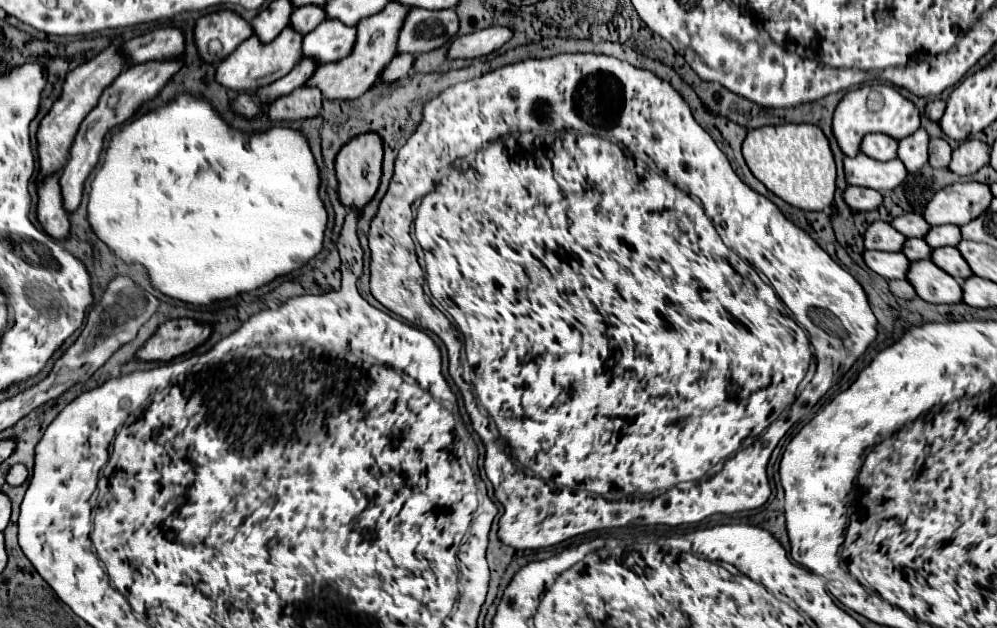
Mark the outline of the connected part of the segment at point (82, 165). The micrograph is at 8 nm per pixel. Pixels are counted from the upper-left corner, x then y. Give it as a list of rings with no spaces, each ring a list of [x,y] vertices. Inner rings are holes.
[[[181,60],[177,62],[147,62],[147,64],[139,64],[139,66],[133,66],[129,70],[125,70],[125,74],[119,74],[119,78],[115,78],[115,82],[111,82],[97,106],[87,114],[87,118],[81,122],[77,134],[75,134],[75,140],[71,144],[71,150],[69,150],[69,160],[63,168],[63,174],[61,174],[61,190],[63,190],[63,200],[65,200],[65,208],[71,212],[75,210],[79,204],[81,204],[81,194],[83,194],[83,184],[87,180],[87,176],[91,174],[91,170],[95,168],[95,164],[99,162],[99,156],[101,156],[101,150],[103,150],[103,140],[107,136],[107,132],[119,124],[123,124],[125,120],[129,120],[143,102],[147,100],[153,100],[159,90],[165,86],[165,82],[181,68]]]

